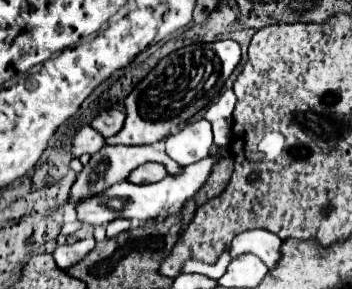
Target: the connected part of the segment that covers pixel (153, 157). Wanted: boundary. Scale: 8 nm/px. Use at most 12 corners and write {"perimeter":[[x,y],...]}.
{"perimeter":[[164,143],[94,153],[70,189],[70,203],[122,183],[142,163],[180,171]]}

